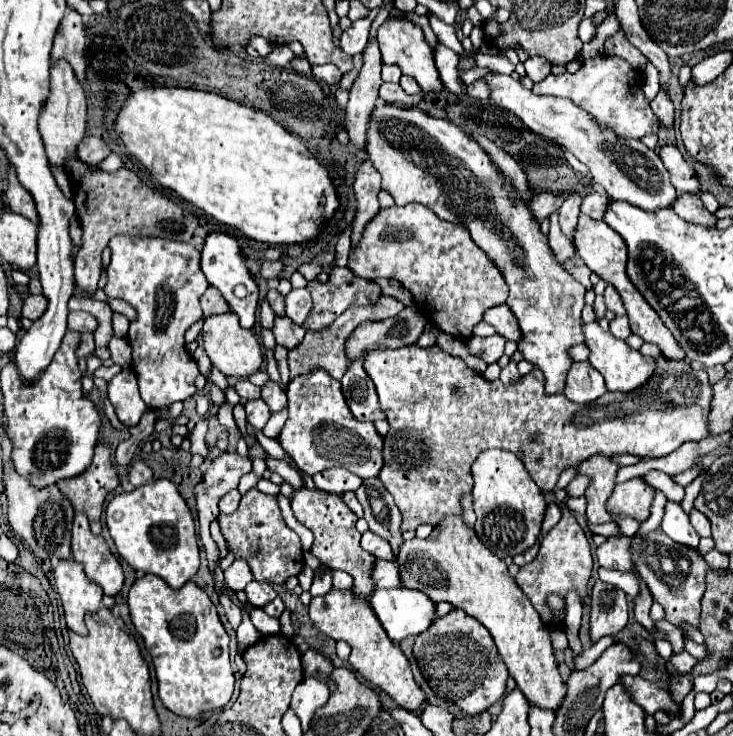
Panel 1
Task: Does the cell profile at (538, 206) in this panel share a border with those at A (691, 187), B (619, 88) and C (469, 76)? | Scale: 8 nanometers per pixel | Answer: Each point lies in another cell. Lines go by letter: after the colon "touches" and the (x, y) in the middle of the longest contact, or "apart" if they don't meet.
A: apart
B: apart
C: apart

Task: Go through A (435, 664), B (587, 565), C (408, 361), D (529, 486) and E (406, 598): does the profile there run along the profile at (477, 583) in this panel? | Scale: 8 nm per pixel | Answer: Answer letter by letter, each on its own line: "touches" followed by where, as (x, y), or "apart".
A: touches (488, 633)
B: touches (531, 604)
C: touches (445, 518)
D: touches (486, 546)
E: touches (421, 592)

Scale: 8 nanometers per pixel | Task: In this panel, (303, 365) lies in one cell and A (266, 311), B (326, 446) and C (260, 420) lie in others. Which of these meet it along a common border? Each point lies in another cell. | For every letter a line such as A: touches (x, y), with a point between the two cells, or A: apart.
A: apart
B: touches (320, 369)
C: apart

